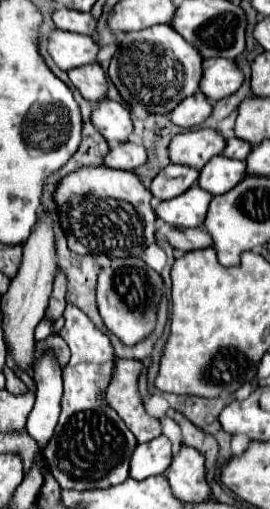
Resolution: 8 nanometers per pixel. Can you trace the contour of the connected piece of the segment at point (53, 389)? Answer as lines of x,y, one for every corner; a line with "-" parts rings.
46,353
36,363
34,381
36,381
36,403
34,403
32,413
28,415
26,429
30,437
36,439
42,451
54,433
54,425
58,423
60,397
62,397
60,365
56,363
52,353

